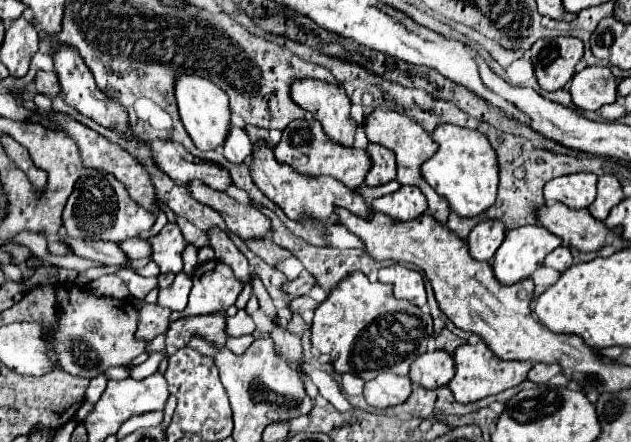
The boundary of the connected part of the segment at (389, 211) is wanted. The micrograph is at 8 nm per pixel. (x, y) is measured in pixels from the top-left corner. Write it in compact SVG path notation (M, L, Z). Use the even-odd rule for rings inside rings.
M404 185L392 195L384 195L380 199L374 199L372 209L382 211L394 219L410 221L410 219L424 215L428 209L428 203L426 203L426 197L418 191L418 187Z

